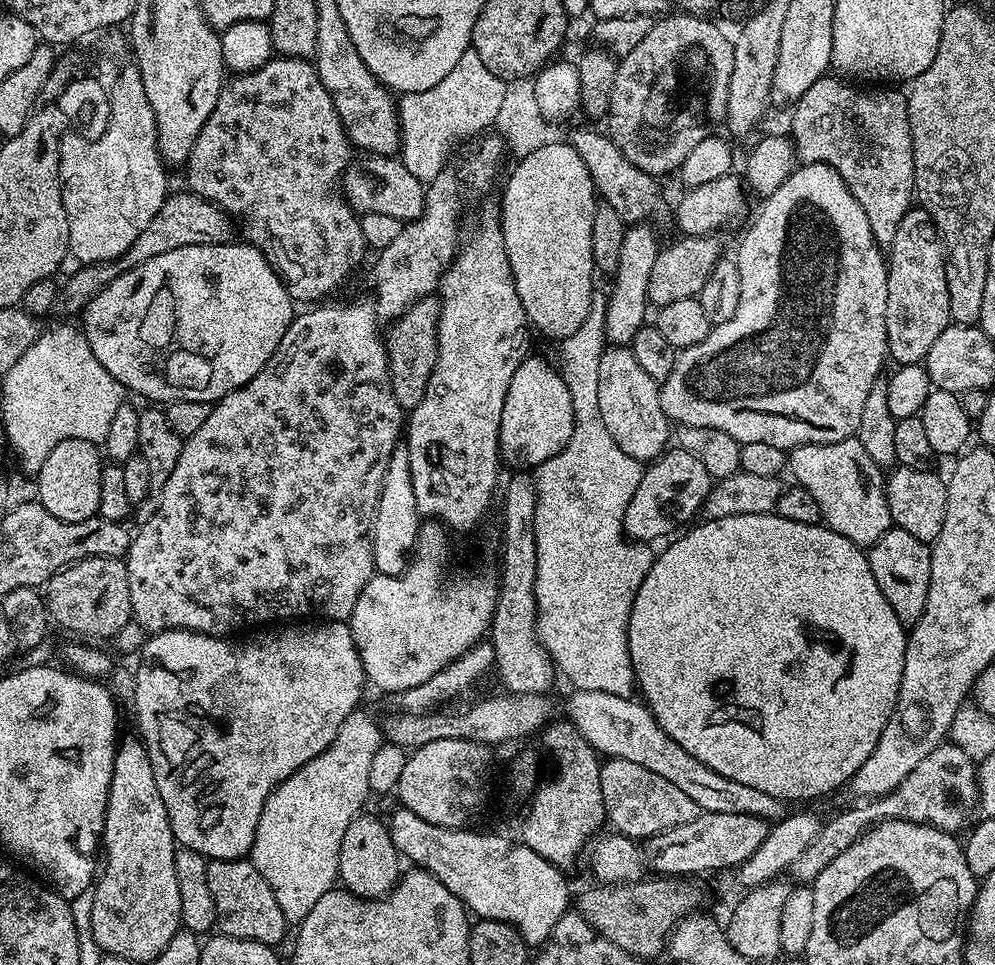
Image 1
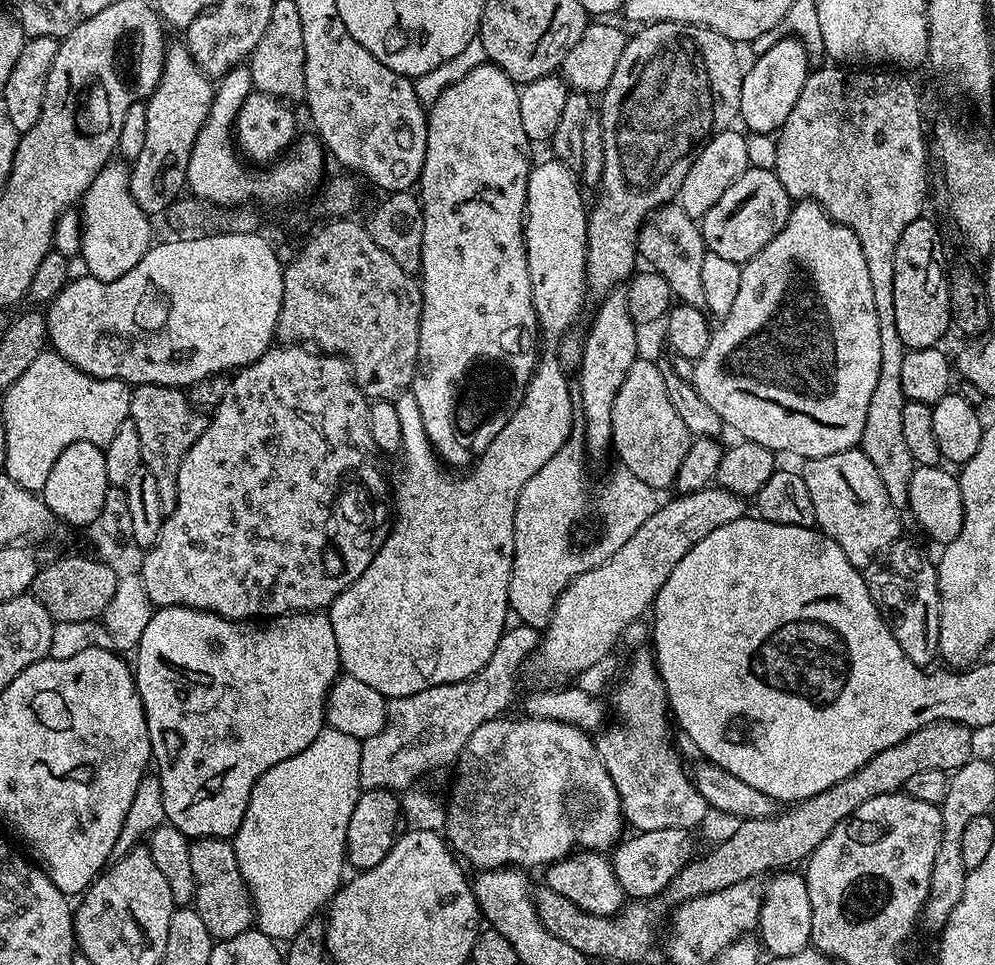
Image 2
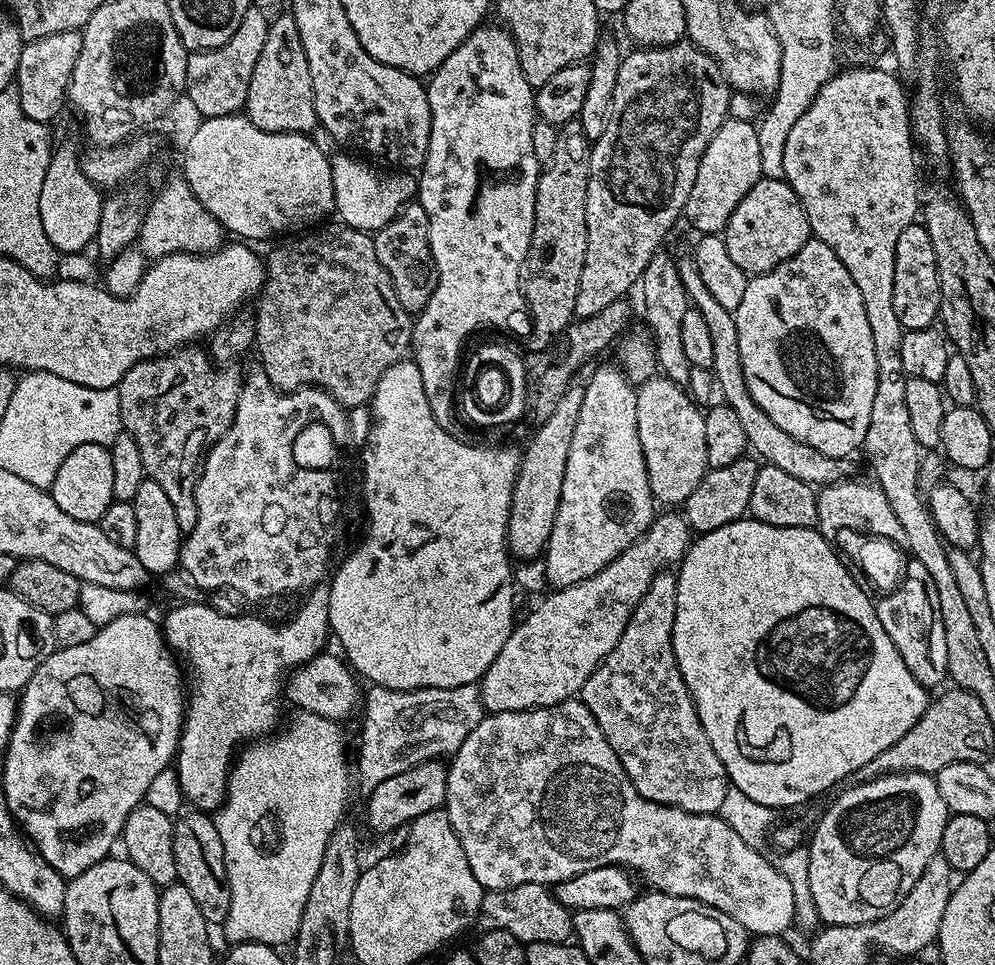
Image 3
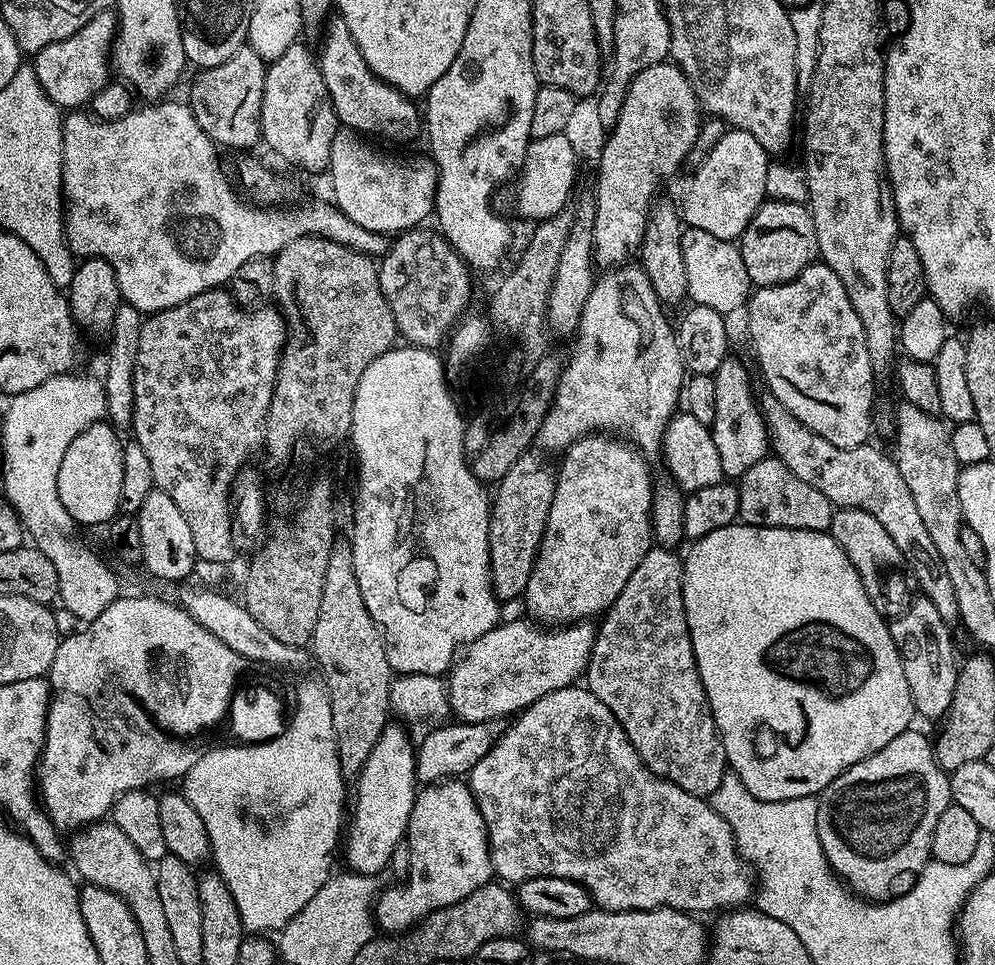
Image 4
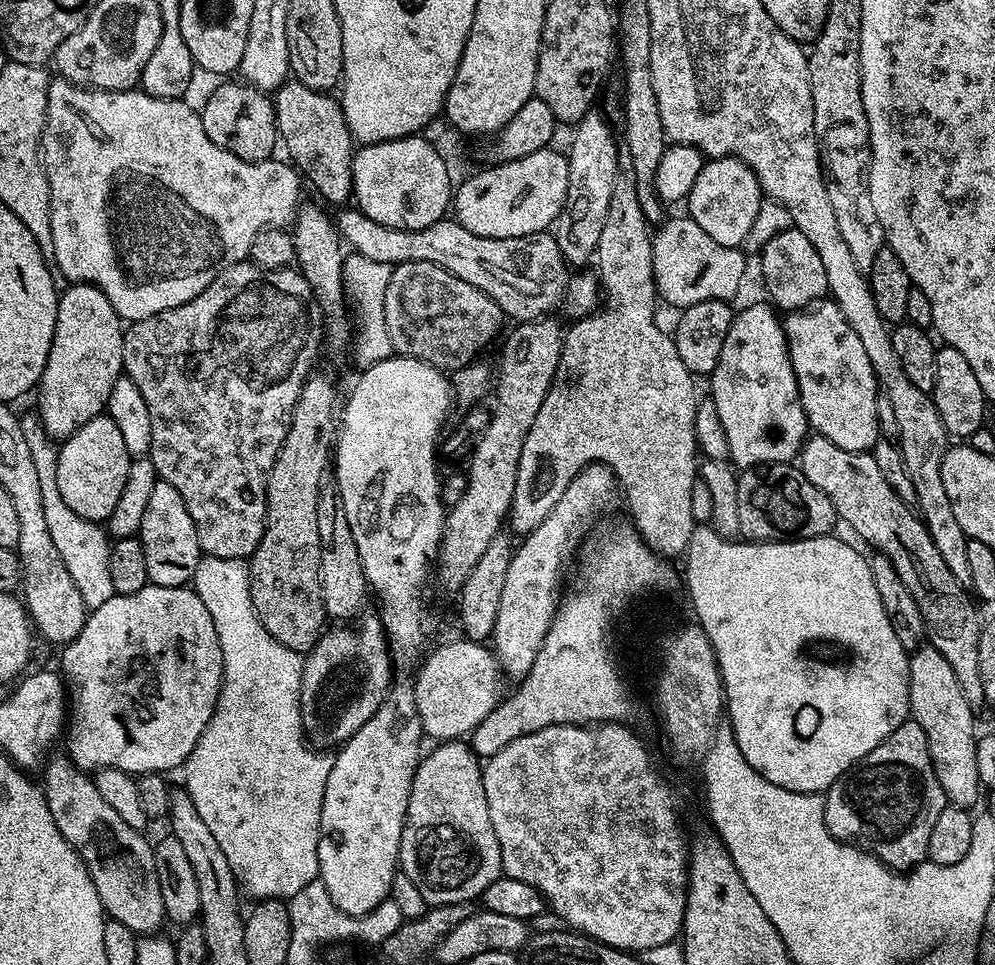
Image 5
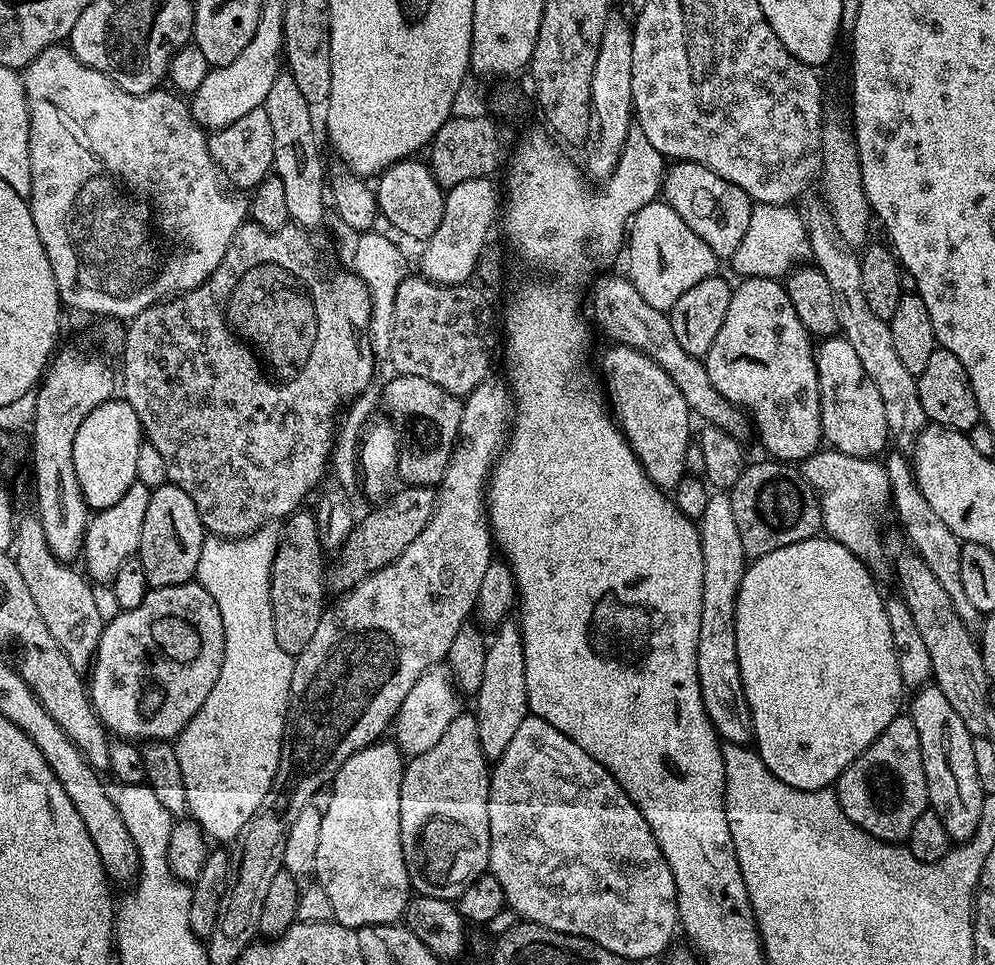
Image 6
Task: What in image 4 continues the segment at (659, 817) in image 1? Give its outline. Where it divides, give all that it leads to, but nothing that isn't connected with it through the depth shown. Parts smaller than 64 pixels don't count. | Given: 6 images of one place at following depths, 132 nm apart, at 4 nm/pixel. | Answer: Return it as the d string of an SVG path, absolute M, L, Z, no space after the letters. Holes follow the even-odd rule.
M653 546L646 554L646 558L642 558L642 562L638 562L634 574L630 574L629 580L626 581L626 586L622 586L622 594L610 605L608 611L603 613L602 619L599 621L601 624L598 624L596 628L596 641L588 659L586 687L588 691L594 693L598 702L603 702L606 705L606 710L610 710L610 714L614 714L614 718L618 718L626 738L630 738L634 750L638 750L638 758L642 758L642 762L654 775L661 776L663 780L674 782L674 786L682 786L682 790L686 790L690 794L711 798L714 790L718 790L722 778L729 771L728 759L724 753L724 747L710 710L710 702L706 698L706 690L702 686L702 678L694 658L694 646L686 622L686 606L684 605L684 561L681 553L678 553L679 551L670 548Z

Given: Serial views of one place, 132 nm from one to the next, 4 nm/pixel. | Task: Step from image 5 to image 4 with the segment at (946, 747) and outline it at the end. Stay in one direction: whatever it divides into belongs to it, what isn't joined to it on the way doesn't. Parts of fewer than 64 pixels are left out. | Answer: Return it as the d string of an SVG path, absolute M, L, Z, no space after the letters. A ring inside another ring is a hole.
M923 594L917 595L917 600L896 621L893 619L888 629L896 643L902 670L906 674L906 686L910 686L910 698L917 713L928 720L939 721L947 717L958 671L958 659L952 649L953 629L944 621L942 614L938 614L934 602Z

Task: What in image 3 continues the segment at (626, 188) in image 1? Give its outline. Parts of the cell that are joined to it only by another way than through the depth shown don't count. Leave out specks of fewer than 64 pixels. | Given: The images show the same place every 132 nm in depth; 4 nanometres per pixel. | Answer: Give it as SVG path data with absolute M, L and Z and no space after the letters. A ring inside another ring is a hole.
M691 255L679 257L678 263L682 286L686 286L691 307L702 314L714 345L714 362L711 370L718 385L719 395L720 392L724 395L721 396L723 403L732 408L734 414L738 414L738 419L742 421L742 431L746 433L749 449L764 464L778 466L778 470L786 470L786 474L791 474L793 478L813 486L836 484L840 480L849 479L853 475L851 459L839 460L833 456L824 456L822 450L814 450L814 446L806 446L806 442L798 442L798 438L786 434L786 430L775 424L770 414L766 414L766 410L762 410L762 406L758 406L758 402L750 398L750 386L746 386L746 374L742 374L742 358L738 354L736 313L726 310L726 306L720 305L710 295L710 290L706 282L702 282L702 274L698 274L698 266Z

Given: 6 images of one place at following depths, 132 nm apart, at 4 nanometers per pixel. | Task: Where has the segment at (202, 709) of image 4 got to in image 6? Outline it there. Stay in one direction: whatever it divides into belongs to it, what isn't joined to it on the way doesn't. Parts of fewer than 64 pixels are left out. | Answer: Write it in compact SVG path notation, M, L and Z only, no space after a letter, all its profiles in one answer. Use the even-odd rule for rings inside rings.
M195 582L153 588L146 598L142 598L142 606L134 610L121 610L113 620L105 623L90 674L92 709L101 722L124 720L125 737L141 736L144 742L171 741L180 735L190 718L198 714L202 702L206 702L206 694L214 690L223 661L222 614L218 614L218 606L208 591Z

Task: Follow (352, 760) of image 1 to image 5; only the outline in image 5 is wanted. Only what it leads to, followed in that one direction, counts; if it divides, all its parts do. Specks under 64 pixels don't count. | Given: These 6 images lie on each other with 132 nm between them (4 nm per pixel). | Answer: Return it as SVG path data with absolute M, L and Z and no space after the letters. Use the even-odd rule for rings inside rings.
M201 555L190 584L198 594L198 598L202 598L206 610L210 610L210 618L214 618L214 630L218 630L218 646L222 646L224 681L220 684L216 709L206 726L206 730L202 730L202 738L198 738L194 750L182 765L182 773L184 772L183 787L190 794L195 808L198 809L198 814L202 814L202 822L206 822L206 826L210 830L210 834L214 834L218 846L222 846L222 854L226 854L226 862L230 862L230 870L234 870L237 885L245 893L248 891L253 896L252 900L256 902L268 899L287 901L289 897L296 895L298 890L302 890L308 882L319 877L320 874L318 838L320 837L320 819L322 818L322 798L326 790L326 778L330 778L333 762L331 755L320 754L324 756L315 756L311 752L313 749L310 747L309 741L306 739L302 714L300 713L304 656L286 646L282 646L282 642L275 640L270 634L270 630L266 630L266 626L262 626L262 622L256 611L252 609L252 603L250 602L250 578L248 577L248 566L244 560Z

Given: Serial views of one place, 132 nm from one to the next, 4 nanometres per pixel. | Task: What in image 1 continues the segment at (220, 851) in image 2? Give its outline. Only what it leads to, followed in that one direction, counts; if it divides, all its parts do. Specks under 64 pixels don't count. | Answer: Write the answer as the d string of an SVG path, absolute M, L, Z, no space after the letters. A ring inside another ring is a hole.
M251 859L208 860L206 882L210 885L210 894L214 897L214 910L219 931L225 936L239 940L253 940L269 946L280 946L290 928L290 922L274 898L274 890L258 874Z

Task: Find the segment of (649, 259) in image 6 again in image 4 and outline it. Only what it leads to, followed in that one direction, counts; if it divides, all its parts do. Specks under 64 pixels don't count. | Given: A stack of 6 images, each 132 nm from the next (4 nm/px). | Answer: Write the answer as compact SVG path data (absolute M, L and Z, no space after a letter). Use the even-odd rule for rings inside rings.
M685 227L682 262L686 262L686 286L692 304L710 306L710 310L725 314L747 305L754 285L750 274L746 274L746 262L742 262L740 249L733 241L714 238L714 234L706 234L706 230Z

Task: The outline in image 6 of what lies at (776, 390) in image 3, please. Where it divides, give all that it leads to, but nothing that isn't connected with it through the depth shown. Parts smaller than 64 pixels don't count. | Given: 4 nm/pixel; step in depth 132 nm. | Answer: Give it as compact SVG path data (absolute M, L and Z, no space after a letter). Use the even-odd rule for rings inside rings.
M837 334L821 339L815 354L820 387L820 431L823 439L827 443L829 440L832 443L829 445L842 454L879 457L889 447L888 440L890 444L886 409L882 406L882 397L878 395L878 386L870 382L870 374L866 374L854 346L850 346L843 335Z

